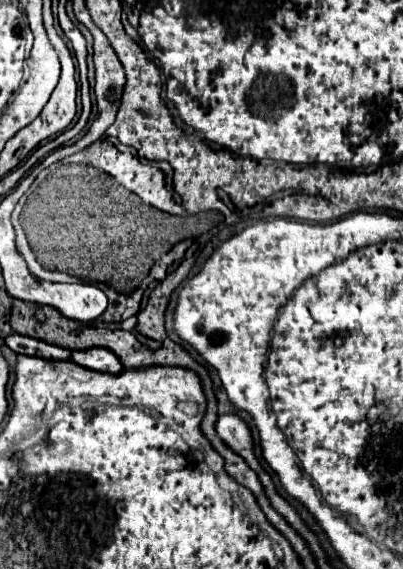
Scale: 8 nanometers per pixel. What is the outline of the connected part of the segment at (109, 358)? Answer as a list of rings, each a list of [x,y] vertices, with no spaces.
[[[91,348],[91,350],[73,352],[71,360],[77,362],[79,366],[85,366],[85,368],[91,368],[91,370],[99,370],[99,372],[111,372],[111,374],[119,374],[121,372],[121,362],[107,348]]]

